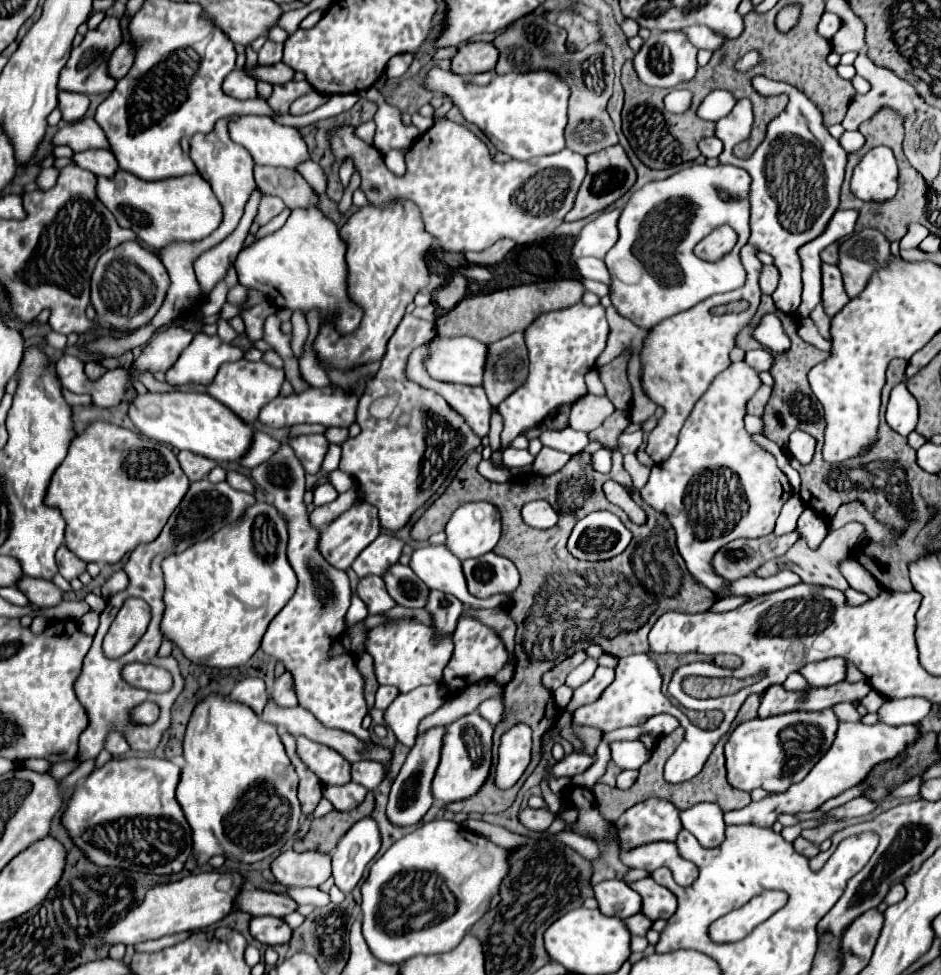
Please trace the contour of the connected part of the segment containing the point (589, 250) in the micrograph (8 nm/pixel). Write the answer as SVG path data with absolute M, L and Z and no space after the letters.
M613 208L609 212L601 212L593 222L589 222L577 236L573 246L573 258L581 256L595 256L603 258L617 242L617 220L621 210Z

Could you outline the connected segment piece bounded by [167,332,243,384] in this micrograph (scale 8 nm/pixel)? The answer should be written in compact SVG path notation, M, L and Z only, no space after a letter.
M197 332L191 344L181 352L179 360L167 370L169 384L209 384L223 362L235 362L243 358L243 350L219 340L219 336L207 336Z

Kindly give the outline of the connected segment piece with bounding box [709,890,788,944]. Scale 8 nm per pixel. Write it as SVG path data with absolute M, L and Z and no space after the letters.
M781 890L763 892L745 906L715 920L709 926L709 936L717 944L731 944L743 940L745 936L749 936L749 932L753 932L753 928L757 928L761 922L773 916L787 901L788 895Z

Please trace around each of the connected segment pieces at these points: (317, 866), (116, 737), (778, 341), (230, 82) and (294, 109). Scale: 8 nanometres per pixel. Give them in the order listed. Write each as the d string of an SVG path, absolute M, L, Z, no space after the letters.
M285 850L271 870L283 886L321 886L331 876L331 854Z
M111 732L109 738L107 738L107 744L105 744L105 750L109 750L113 756L121 756L121 754L125 754L129 750L129 744L121 734Z
M767 314L759 326L755 328L755 340L765 344L767 348L775 350L775 352L785 352L789 348L789 338L783 334L781 330L781 324L777 320L775 314Z
M233 70L225 82L223 82L223 90L233 96L233 98L255 98L257 90L255 90L255 78L249 76L245 70Z
M313 90L313 92L309 92L307 96L301 96L299 100L295 100L295 104L291 106L291 114L295 114L295 116L297 116L297 114L307 114L307 112L319 108L321 104L325 104L327 98L329 98L329 96L325 96L325 94Z

